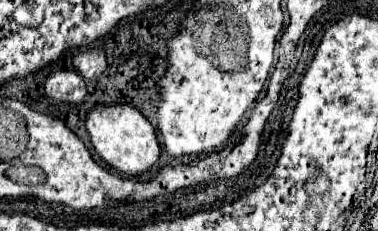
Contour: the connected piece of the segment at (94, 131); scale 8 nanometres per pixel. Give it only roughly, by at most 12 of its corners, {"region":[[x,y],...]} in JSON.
{"region":[[129,104],[95,108],[87,132],[125,176],[161,156],[155,128]]}

